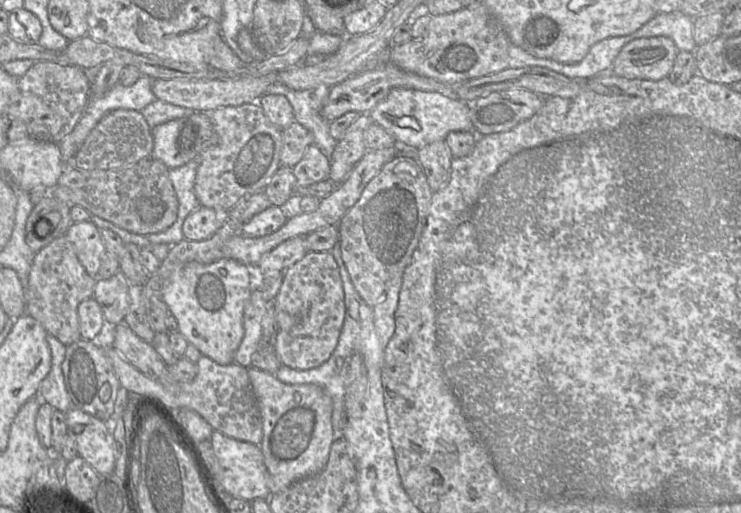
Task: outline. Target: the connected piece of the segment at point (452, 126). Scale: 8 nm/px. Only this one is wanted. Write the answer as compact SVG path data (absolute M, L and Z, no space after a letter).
M393 88L386 98L370 112L372 121L396 140L397 144L409 150L418 150L439 140L445 140L452 131L473 131L467 103L456 97L439 92L426 92L408 88Z

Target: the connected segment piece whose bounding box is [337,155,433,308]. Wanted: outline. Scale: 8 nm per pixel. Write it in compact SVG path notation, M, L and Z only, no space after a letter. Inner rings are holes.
M396 156L339 221L342 260L356 291L371 308L384 300L387 282L402 276L409 264L426 224L432 193L417 158Z

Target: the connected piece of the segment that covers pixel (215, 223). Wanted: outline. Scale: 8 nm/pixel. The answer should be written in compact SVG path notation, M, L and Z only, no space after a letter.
M201 206L190 213L183 223L183 236L187 240L201 241L211 237L227 220L228 211L217 211Z

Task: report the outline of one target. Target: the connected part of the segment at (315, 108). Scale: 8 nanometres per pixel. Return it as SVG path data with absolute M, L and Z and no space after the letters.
M275 82L264 94L284 95L293 108L294 120L309 130L316 145L330 159L337 141L329 133L329 123L321 114L327 103L329 90L324 84L308 90L293 90L286 85Z

